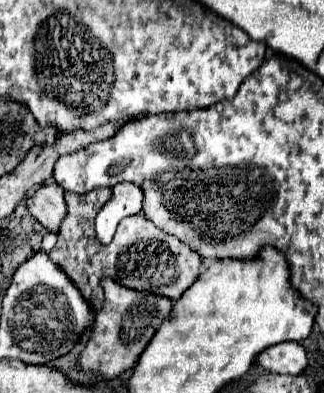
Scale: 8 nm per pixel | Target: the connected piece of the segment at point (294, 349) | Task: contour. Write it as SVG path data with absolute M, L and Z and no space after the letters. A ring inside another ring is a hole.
M278 343L264 349L256 363L270 371L270 373L284 373L284 375L300 375L308 367L306 349L300 343Z

